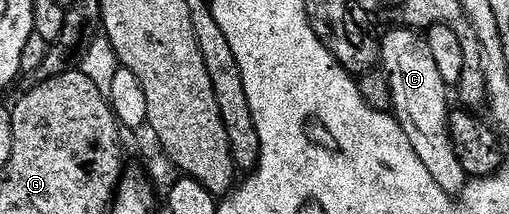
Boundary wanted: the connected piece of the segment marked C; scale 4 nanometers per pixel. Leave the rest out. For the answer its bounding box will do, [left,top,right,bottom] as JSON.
[380,27,468,196]

